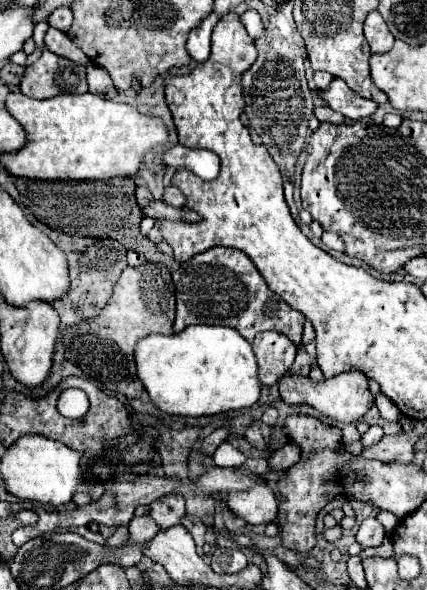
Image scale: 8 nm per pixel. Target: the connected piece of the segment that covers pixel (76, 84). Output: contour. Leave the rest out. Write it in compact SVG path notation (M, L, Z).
M43 50L41 58L27 66L19 90L33 98L53 98L59 94L85 94L85 66Z

